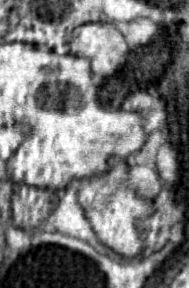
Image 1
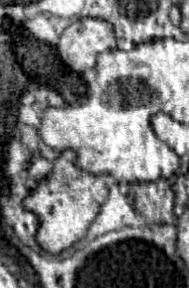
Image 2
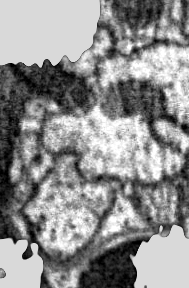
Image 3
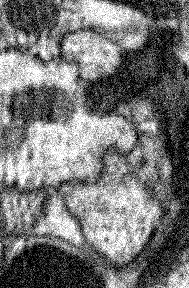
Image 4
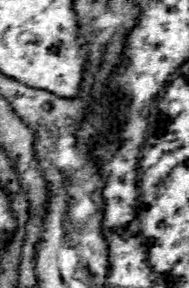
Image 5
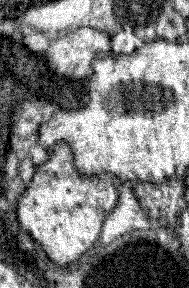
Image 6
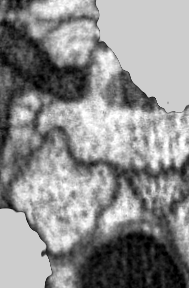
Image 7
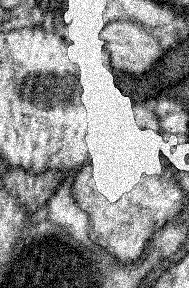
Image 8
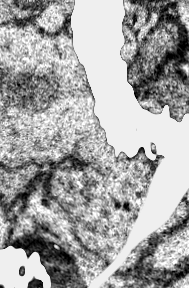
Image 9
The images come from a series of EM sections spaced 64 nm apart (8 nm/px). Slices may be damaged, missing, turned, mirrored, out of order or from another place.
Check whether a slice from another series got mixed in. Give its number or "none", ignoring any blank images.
5

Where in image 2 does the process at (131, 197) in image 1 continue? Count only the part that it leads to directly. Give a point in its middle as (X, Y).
(68, 201)

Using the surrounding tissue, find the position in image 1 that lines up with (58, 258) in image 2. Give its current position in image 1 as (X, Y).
(125, 263)

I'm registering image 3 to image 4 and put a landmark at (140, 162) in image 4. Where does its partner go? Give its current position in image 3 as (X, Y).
(38, 161)

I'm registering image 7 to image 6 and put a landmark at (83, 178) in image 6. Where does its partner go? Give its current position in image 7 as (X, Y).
(80, 167)

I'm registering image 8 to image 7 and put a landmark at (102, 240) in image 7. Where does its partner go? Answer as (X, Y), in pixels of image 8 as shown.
(86, 243)

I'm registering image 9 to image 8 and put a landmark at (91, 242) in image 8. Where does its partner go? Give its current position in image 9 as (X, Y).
(82, 246)

